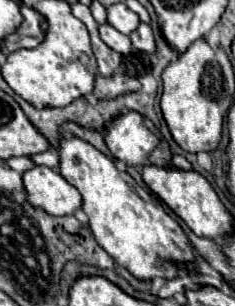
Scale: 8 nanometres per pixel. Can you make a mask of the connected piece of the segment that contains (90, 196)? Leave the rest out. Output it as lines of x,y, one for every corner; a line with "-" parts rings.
61,136
61,140
59,140
59,172
71,186
75,186
81,192
81,198
83,198
81,210
89,216
89,228
91,228
95,240
99,242
99,246
109,256
113,256
121,266
125,266
135,278
139,278
139,280
151,280
155,276
175,278
175,276
179,276
179,270
175,266
171,266
171,260
181,260
181,262
195,260
185,232
165,212
161,200
155,198
153,194
149,196
149,192
143,186
139,186
127,172
121,174
115,168
113,160
109,156
105,156
103,152
99,152
97,148
93,148
89,142
81,140
79,136
69,136
69,138

